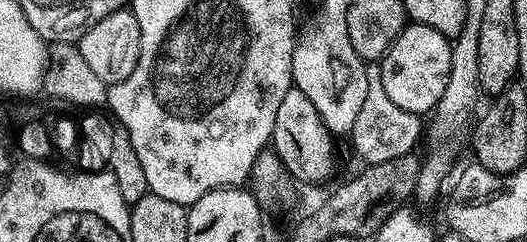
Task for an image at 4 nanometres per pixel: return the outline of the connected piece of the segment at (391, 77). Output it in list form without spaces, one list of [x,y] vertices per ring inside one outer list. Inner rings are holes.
[[[415,22],[405,24],[384,59],[379,61],[382,85],[387,97],[406,111],[417,114],[433,111],[442,98],[446,82],[450,78],[451,53],[449,37],[438,34],[438,30]]]

